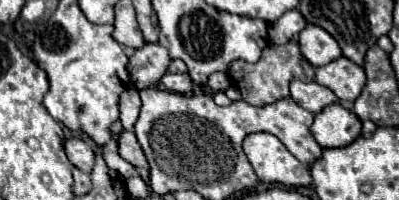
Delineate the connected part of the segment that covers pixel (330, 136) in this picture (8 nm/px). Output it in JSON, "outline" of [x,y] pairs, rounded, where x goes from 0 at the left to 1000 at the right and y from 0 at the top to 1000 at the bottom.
{"outline":[[[827,520],[787,580],[782,670],[807,740],[867,730],[902,680],[907,610],[857,520]]]}

